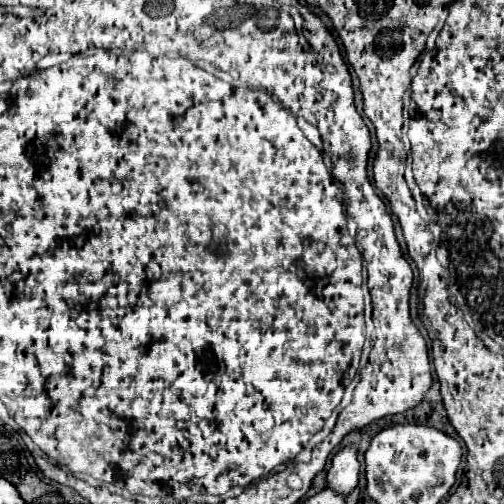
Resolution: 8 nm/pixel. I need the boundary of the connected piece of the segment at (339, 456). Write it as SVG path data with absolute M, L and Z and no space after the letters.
M348 444L336 452L332 458L332 466L328 470L328 486L340 494L348 494L356 488L360 474L360 460L358 460L358 446Z

